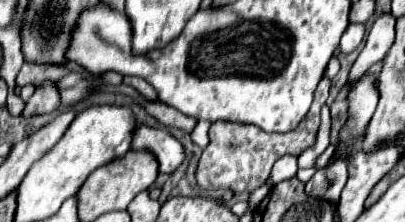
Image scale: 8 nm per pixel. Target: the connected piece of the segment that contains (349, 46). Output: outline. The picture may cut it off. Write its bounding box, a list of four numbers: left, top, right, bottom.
[339,23,369,55]

